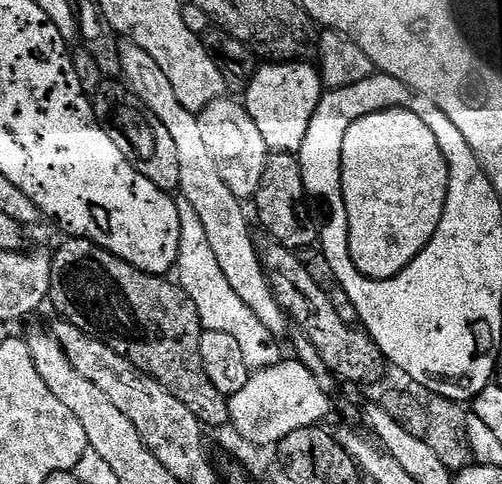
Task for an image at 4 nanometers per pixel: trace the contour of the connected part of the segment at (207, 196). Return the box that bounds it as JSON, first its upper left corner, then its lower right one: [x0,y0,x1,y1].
[120,42,290,337]

